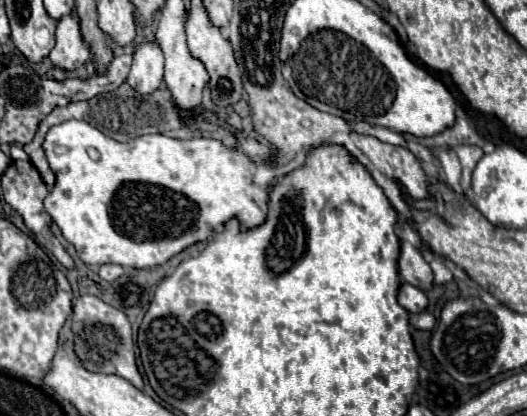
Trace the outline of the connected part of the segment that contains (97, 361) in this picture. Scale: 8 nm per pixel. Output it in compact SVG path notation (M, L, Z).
M80 295L74 305L72 339L74 339L74 351L88 371L114 373L128 379L138 389L144 387L142 377L136 367L132 329L122 311L118 311L116 307L110 307L108 303L104 303L102 299L94 295Z

